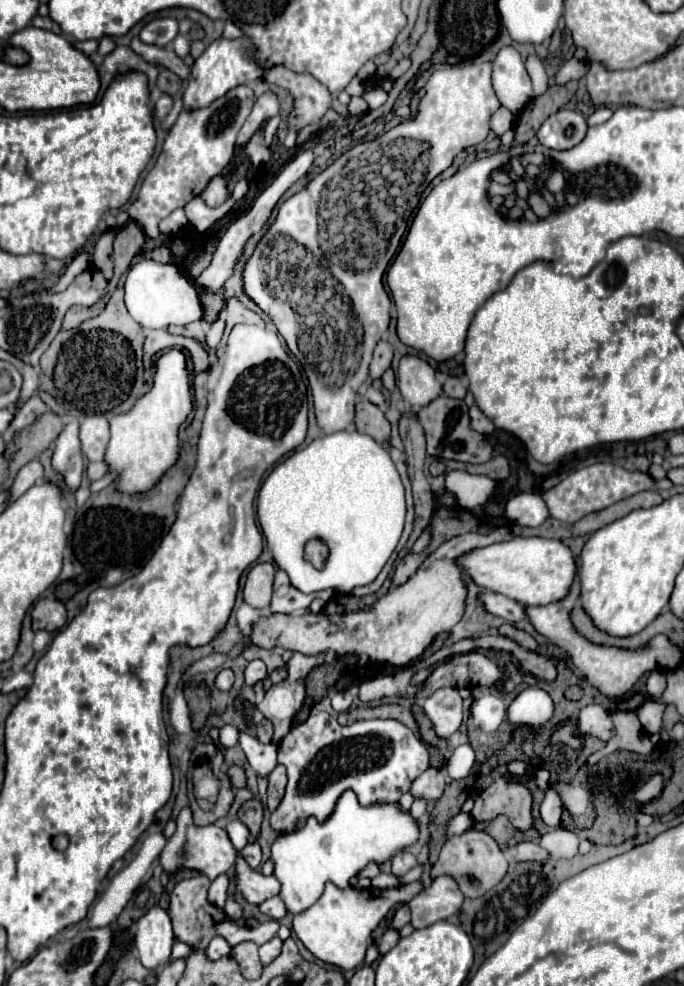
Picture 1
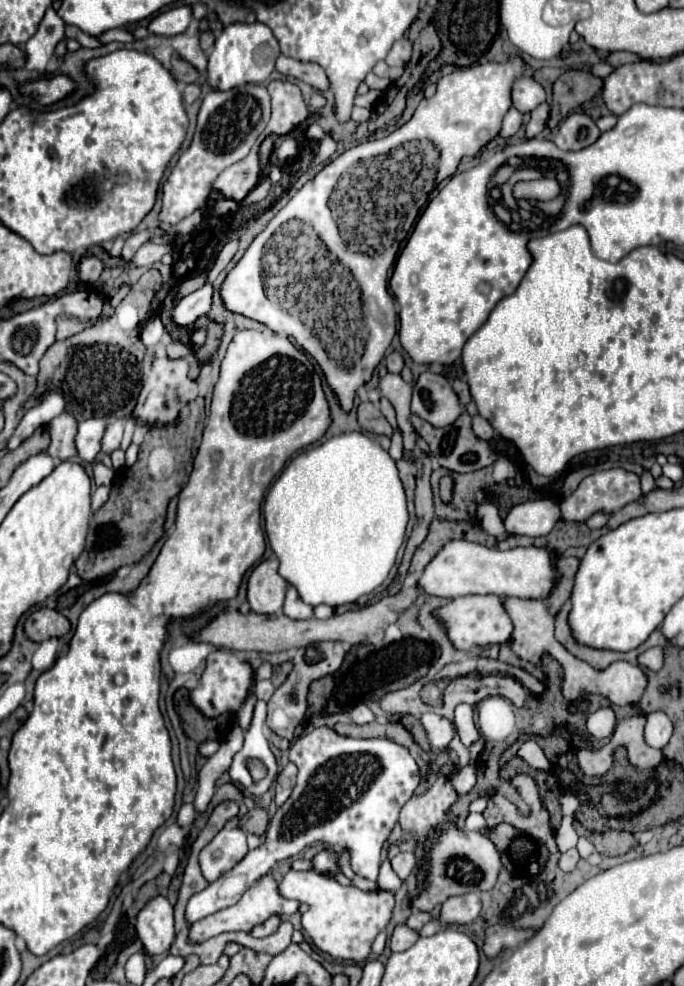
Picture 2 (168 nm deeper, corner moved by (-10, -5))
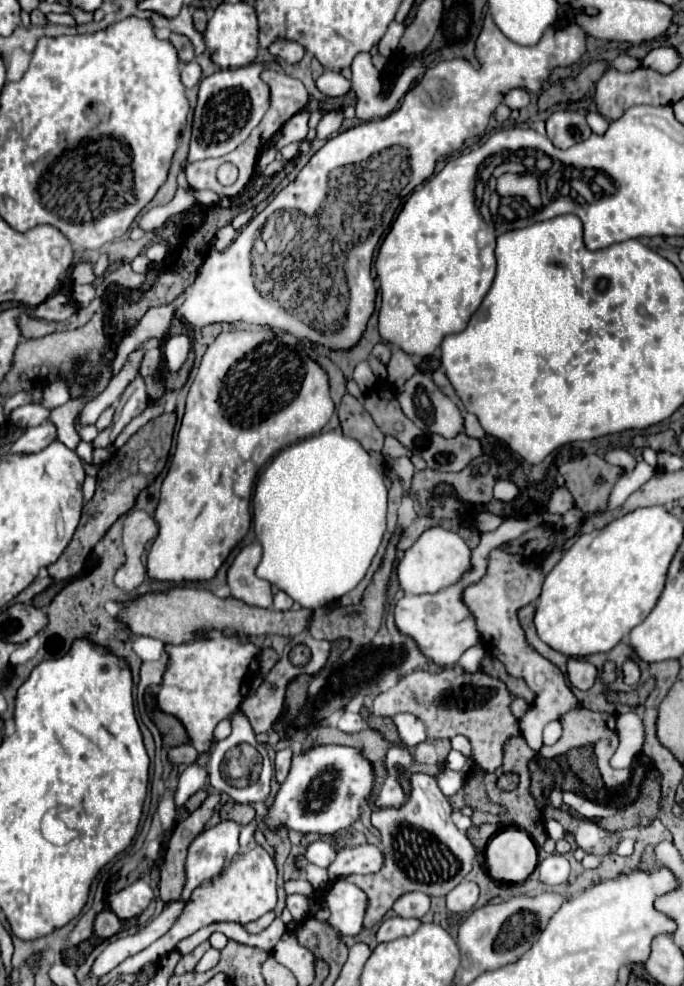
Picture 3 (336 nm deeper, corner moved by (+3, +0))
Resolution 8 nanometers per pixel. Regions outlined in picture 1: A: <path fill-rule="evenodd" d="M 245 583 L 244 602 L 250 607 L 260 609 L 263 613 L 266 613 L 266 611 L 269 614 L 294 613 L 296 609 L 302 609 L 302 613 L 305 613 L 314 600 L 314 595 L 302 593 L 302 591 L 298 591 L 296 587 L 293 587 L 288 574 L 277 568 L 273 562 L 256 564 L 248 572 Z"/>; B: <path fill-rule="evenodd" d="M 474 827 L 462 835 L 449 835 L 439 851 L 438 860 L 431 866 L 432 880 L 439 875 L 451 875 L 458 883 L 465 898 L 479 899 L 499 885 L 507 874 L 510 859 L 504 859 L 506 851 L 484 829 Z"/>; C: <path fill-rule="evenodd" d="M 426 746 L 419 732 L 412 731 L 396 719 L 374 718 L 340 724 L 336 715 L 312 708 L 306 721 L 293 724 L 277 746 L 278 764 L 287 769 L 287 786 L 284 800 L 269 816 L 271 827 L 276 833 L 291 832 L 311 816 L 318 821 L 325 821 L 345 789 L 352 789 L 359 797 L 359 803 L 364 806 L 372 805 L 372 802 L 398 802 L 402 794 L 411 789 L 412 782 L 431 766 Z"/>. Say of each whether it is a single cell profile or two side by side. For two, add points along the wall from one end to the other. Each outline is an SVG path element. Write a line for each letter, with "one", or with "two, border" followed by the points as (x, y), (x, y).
A: two, border (277, 568), (272, 582), (272, 593), (267, 611)
B: one
C: one

